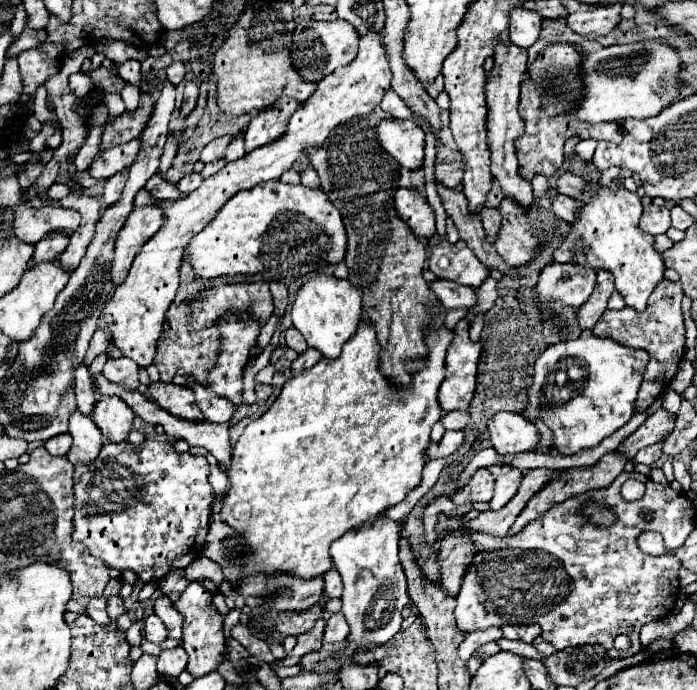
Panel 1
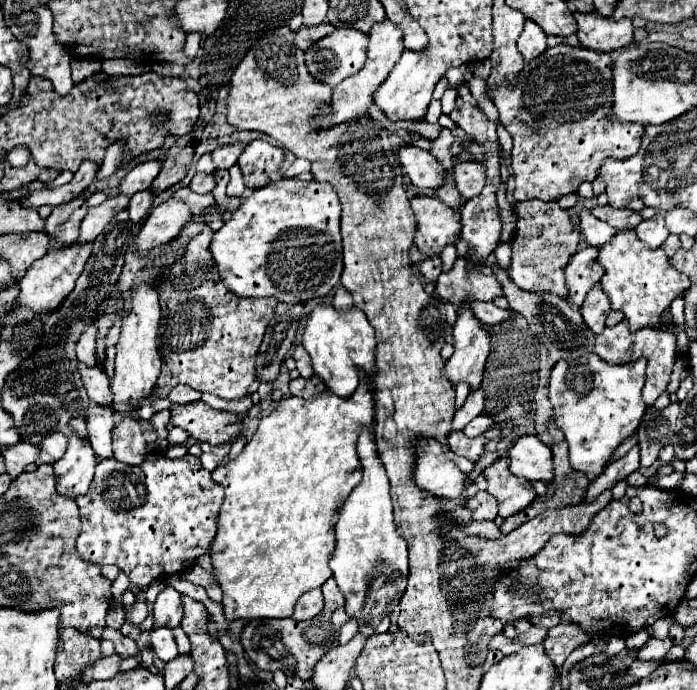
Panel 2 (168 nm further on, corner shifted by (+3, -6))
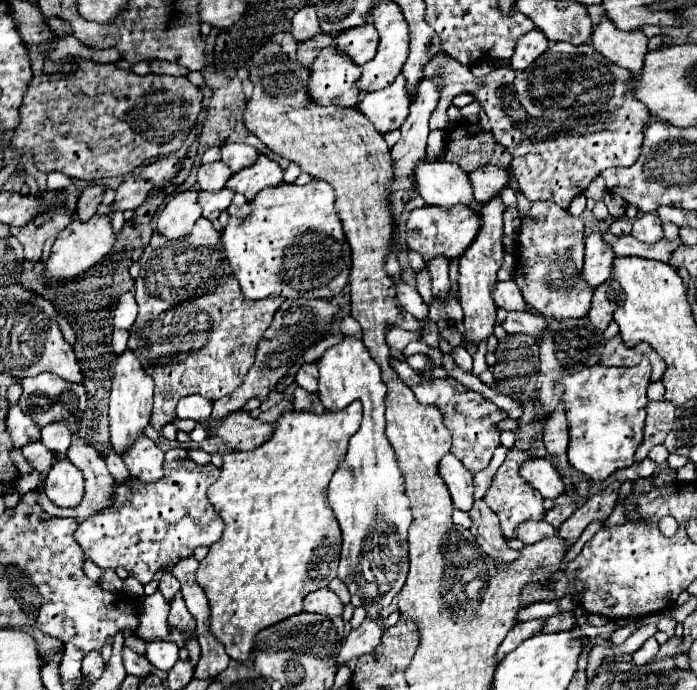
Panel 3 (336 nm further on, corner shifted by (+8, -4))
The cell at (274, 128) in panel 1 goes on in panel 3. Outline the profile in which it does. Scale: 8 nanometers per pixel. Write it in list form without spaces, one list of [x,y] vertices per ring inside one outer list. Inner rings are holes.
[[[260,155],[252,167],[234,173],[228,179],[226,187],[232,189],[234,193],[242,193],[246,201],[252,201],[262,189],[276,187],[280,183],[282,183],[282,169],[278,167],[278,163],[274,163],[266,155]]]

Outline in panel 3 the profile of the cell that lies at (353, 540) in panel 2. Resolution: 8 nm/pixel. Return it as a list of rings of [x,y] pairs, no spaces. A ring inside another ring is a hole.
[[[344,337],[342,343],[330,347],[318,361],[320,369],[320,387],[318,397],[326,411],[340,411],[346,409],[352,401],[360,401],[364,407],[364,417],[360,429],[352,435],[348,451],[338,465],[330,485],[328,485],[328,499],[334,509],[334,515],[342,529],[342,555],[340,555],[340,567],[338,577],[348,585],[348,591],[352,595],[354,607],[364,607],[368,611],[368,617],[376,619],[384,607],[390,605],[390,601],[400,593],[404,587],[406,575],[408,575],[408,527],[412,523],[412,511],[408,495],[404,493],[404,475],[400,473],[400,467],[396,465],[396,453],[384,433],[384,411],[386,411],[386,385],[380,379],[380,367],[372,361],[362,341]]]

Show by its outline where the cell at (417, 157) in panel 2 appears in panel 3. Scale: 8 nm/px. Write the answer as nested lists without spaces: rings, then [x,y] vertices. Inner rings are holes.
[[[422,161],[416,167],[416,191],[426,205],[452,209],[456,205],[472,205],[474,193],[468,173],[456,163]]]

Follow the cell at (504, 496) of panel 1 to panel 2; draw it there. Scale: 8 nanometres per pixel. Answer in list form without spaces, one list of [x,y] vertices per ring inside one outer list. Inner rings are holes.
[[[501,457],[483,471],[487,491],[499,501],[499,515],[503,519],[525,509],[537,497],[531,483],[527,479],[515,477],[507,465],[507,457]]]

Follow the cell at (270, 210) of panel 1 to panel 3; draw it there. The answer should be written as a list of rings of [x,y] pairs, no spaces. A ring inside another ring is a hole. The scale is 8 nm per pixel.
[[[312,179],[304,187],[282,183],[278,187],[264,189],[254,201],[250,201],[252,215],[248,219],[230,217],[228,227],[222,233],[222,245],[246,299],[266,299],[268,295],[282,295],[288,299],[336,297],[346,287],[348,273],[352,269],[352,251],[348,249],[334,201],[334,189],[320,179]]]

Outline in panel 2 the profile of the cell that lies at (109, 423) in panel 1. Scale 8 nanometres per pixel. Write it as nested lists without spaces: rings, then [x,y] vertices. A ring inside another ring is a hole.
[[[125,417],[113,427],[113,457],[127,465],[139,465],[145,455],[145,439],[137,419]]]

